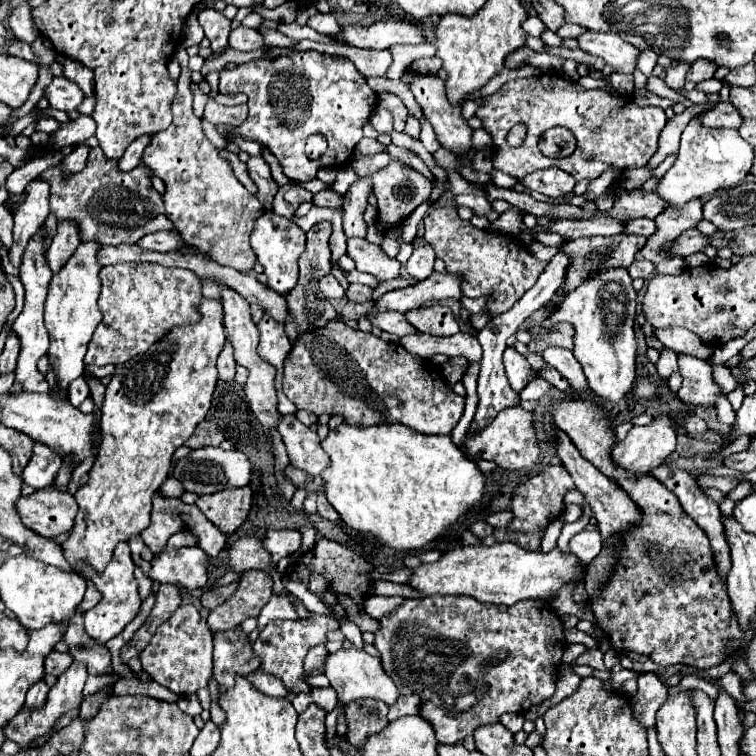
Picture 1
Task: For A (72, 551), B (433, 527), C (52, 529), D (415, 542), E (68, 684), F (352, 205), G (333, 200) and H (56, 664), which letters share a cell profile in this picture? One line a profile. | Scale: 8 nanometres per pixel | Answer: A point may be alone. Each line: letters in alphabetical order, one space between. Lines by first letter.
A
B D
C
E
F
G
H

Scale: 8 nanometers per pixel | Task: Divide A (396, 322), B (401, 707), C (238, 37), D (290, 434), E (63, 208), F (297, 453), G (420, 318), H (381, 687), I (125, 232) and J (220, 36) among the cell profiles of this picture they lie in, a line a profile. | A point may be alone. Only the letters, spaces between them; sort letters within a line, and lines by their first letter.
A
B
C
D F
E I
G
H
J

